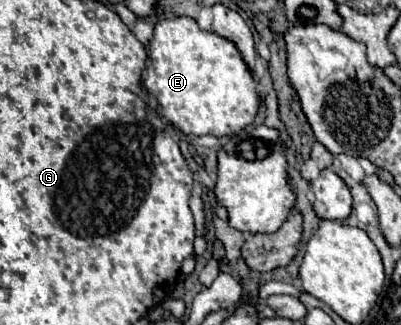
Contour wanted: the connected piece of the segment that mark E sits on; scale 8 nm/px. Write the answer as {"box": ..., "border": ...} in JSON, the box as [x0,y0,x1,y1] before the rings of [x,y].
{"box":[143,17,259,137],"border":[[[189,17],[161,19],[149,43],[149,65],[143,87],[163,109],[163,117],[185,135],[225,137],[247,127],[259,109],[255,81],[243,63],[237,47],[215,35],[201,31]]]}

